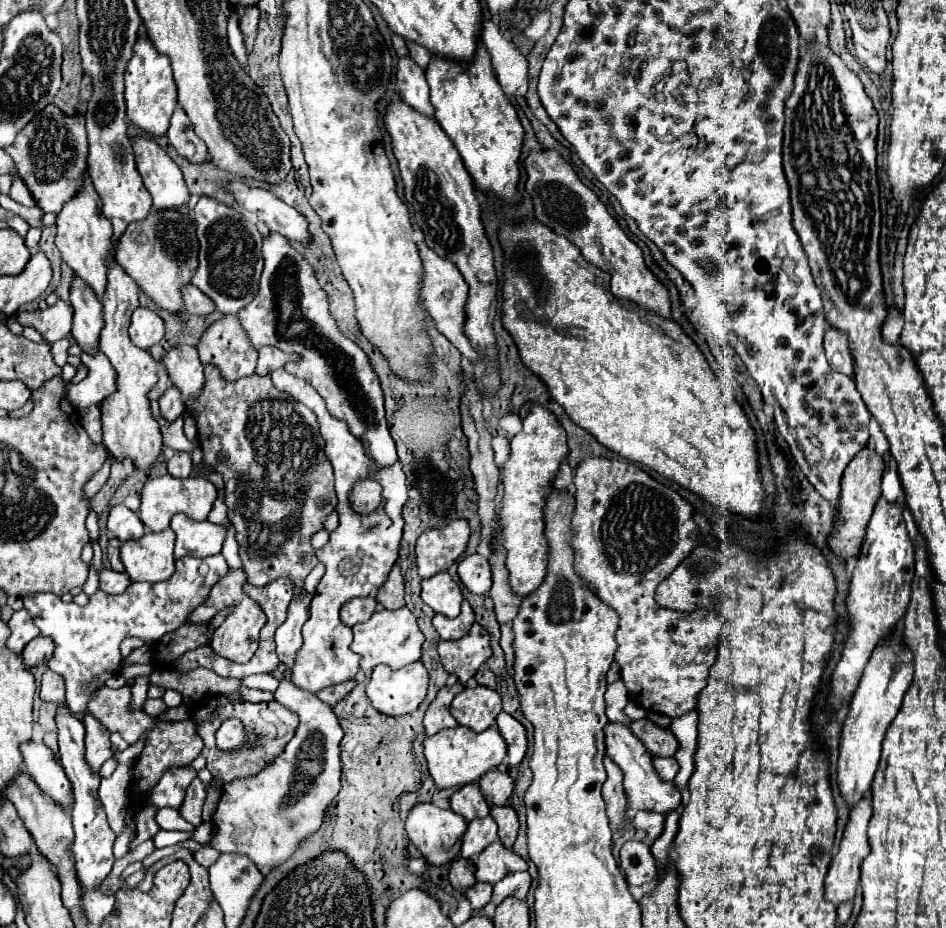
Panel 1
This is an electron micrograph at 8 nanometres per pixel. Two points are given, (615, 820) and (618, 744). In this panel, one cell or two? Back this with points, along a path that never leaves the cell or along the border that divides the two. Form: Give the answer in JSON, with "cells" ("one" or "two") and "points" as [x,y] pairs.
{"cells":"two","points":[[606,755],[608,755],[622,769],[623,787],[626,791],[627,807],[629,808],[629,812]]}

